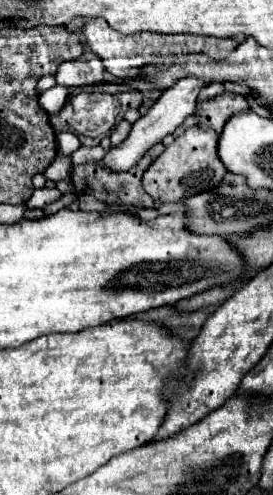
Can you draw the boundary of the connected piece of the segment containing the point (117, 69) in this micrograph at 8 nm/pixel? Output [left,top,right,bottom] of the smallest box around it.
[84,19,242,79]

